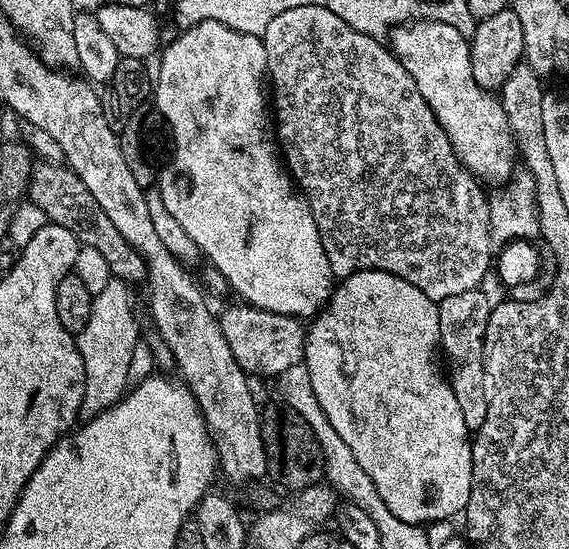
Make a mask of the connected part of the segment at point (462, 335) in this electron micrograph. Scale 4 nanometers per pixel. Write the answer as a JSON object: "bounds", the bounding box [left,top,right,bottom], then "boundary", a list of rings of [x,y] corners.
{"bounds":[438,289,491,432],"boundary":[[[484,289],[458,292],[455,296],[447,296],[438,305],[440,349],[447,363],[447,381],[451,392],[455,392],[455,400],[463,412],[463,424],[467,424],[470,432],[475,432],[487,420],[487,379],[485,377],[485,333],[491,309],[491,301],[484,294]]]}

